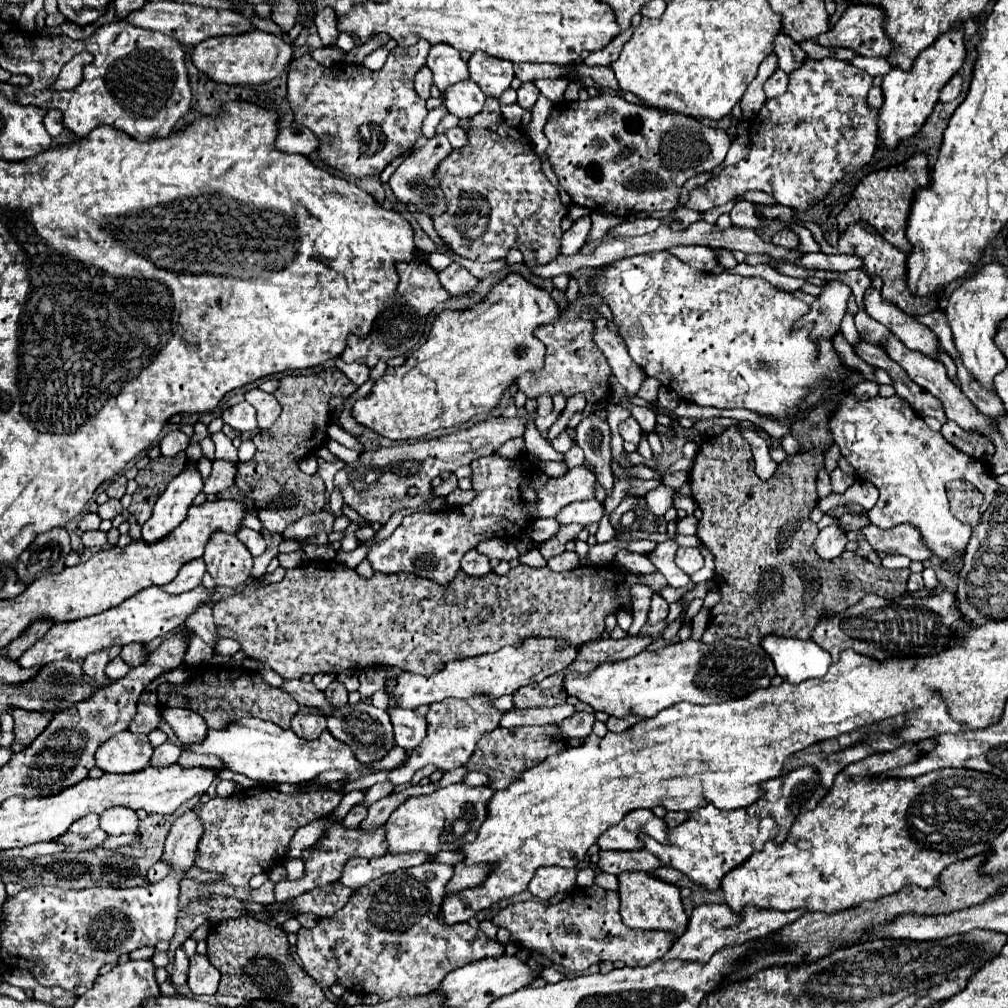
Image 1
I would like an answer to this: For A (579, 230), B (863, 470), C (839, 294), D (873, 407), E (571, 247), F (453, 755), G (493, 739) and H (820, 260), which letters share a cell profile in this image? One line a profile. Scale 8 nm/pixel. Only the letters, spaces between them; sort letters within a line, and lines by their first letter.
A E
B D
C
F
G
H

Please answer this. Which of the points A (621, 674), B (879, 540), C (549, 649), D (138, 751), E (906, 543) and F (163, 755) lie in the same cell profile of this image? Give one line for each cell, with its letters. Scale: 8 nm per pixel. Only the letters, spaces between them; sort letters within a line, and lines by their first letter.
A
B E
C
D
F

